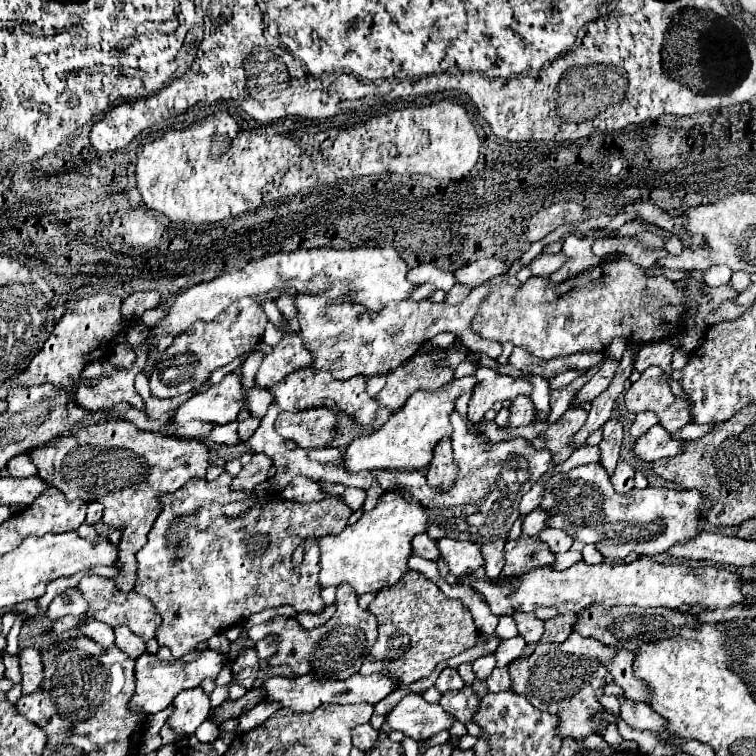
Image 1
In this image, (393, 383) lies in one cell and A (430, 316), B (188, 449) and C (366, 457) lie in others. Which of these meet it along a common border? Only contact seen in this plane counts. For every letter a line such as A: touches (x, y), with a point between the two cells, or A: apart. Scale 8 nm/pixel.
A: touches (406, 360)
B: apart
C: touches (419, 390)

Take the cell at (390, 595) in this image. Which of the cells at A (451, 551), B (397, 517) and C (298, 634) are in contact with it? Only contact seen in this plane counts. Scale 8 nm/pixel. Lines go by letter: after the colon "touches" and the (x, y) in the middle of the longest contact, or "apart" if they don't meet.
A: apart
B: touches (394, 583)
C: touches (374, 641)

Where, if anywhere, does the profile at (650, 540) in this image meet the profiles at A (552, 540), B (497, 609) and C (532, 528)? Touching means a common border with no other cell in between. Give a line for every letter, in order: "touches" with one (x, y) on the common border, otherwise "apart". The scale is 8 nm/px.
A: touches (564, 530)
B: touches (613, 560)
C: touches (549, 515)

